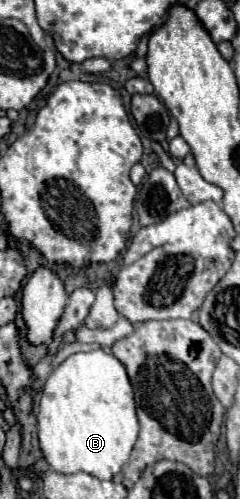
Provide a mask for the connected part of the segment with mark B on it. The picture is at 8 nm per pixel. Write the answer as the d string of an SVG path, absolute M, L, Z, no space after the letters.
M103 349L75 353L67 357L57 369L53 369L49 379L45 381L37 413L37 435L41 453L53 471L67 475L85 471L103 481L113 479L127 463L131 449L137 441L137 433L139 423L135 415L133 389L123 363L115 355L109 355Z

